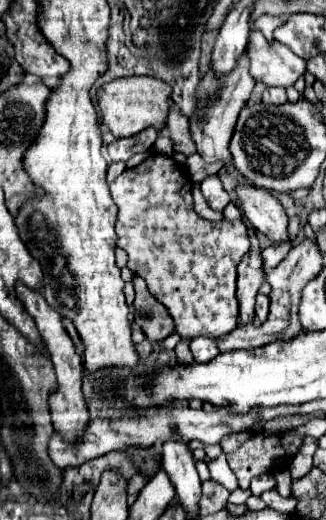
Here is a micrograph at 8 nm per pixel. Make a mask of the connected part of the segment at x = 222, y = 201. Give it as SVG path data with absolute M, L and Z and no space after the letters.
M208 175L208 177L200 183L200 187L202 187L204 199L208 201L208 205L210 205L214 211L222 211L222 209L232 201L230 195L224 191L218 175Z

